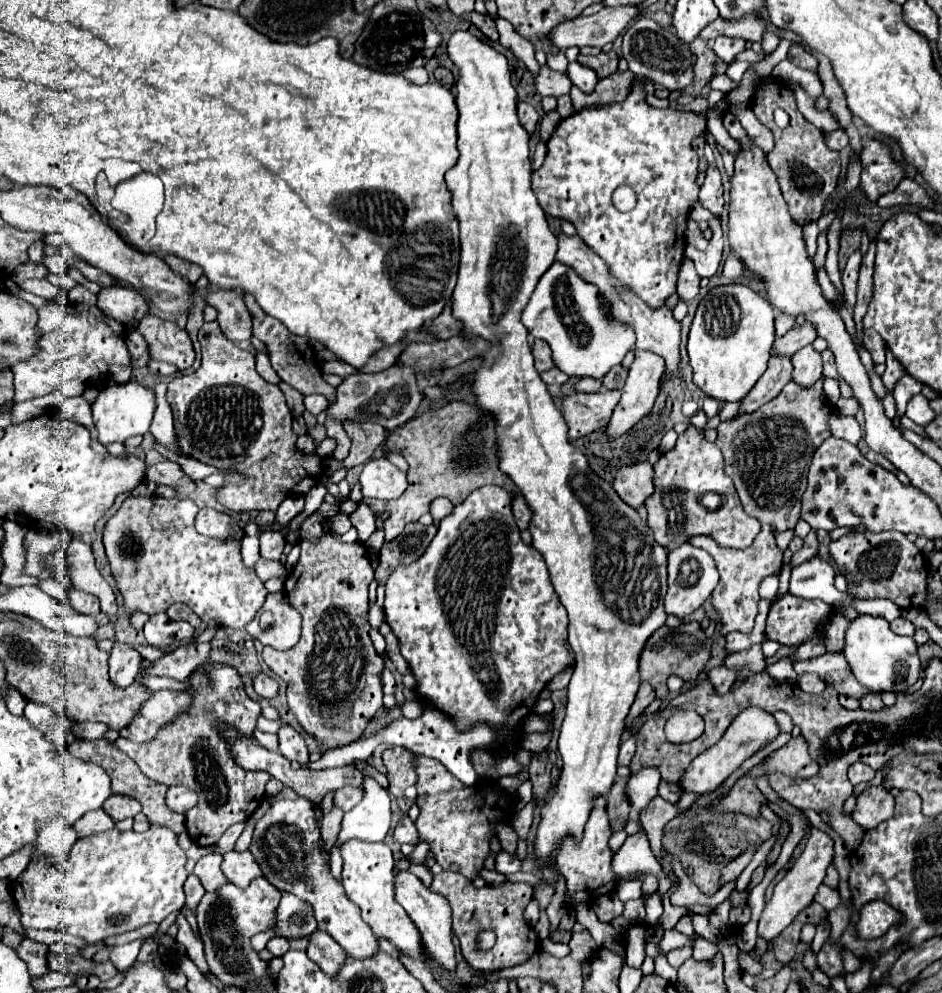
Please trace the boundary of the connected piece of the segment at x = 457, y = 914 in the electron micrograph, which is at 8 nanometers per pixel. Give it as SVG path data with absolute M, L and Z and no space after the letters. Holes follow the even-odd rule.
M442 872L434 876L434 882L430 890L438 892L450 902L452 908L452 928L456 938L460 940L462 956L468 960L468 964L474 970L480 972L498 972L502 968L512 968L518 964L524 964L536 950L538 950L538 936L536 932L524 924L522 914L530 902L532 888L526 882L506 882L502 886L484 886L474 888L472 880L466 880L462 874L456 872ZM492 930L496 932L496 946L488 952L476 950L478 932Z

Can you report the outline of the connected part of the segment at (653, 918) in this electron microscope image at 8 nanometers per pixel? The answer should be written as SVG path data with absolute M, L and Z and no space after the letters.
M658 892L652 894L650 898L646 898L644 904L646 904L646 922L648 924L656 924L658 918L662 916L662 900L660 900Z

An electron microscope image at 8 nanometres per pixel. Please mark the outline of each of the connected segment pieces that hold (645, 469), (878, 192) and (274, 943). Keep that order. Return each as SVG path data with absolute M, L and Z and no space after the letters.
M640 462L632 466L622 466L614 476L614 490L618 496L632 508L638 508L646 502L646 498L654 492L652 484L652 464Z
M862 138L860 162L862 188L872 202L876 202L882 194L892 192L906 178L906 170L904 166L896 164L892 150L874 138Z
M274 938L268 942L268 950L274 954L274 956L284 956L288 950L290 950L290 942L286 938Z

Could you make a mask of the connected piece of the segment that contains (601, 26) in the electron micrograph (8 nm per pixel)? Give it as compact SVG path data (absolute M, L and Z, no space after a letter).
M618 6L618 8L602 8L594 16L576 16L574 20L566 20L558 24L554 32L550 32L550 42L558 50L566 50L570 46L598 46L602 48L626 28L638 16L638 8Z

